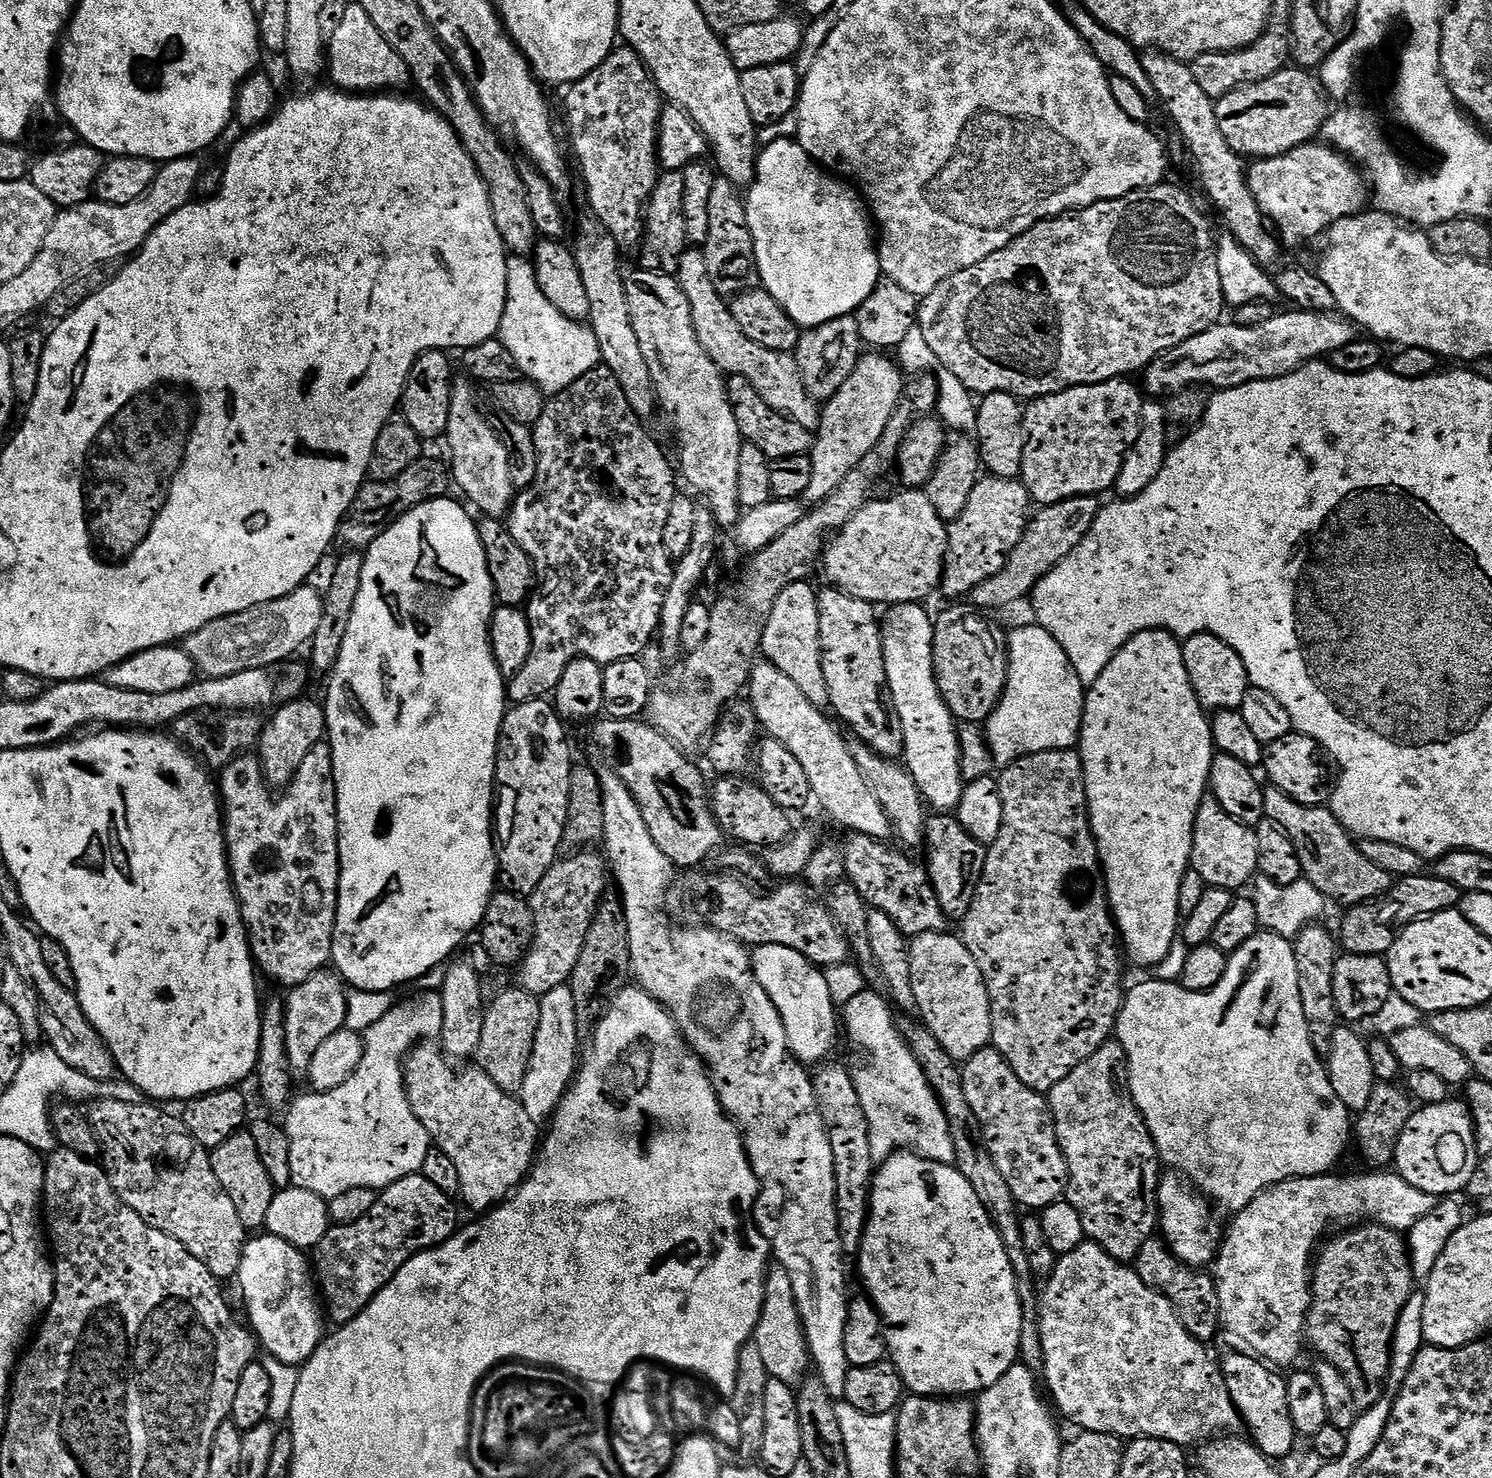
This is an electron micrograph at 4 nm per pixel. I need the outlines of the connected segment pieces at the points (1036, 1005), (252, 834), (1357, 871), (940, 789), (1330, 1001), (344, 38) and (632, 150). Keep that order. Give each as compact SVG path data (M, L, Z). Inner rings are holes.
M1063 748L1030 754L1007 765L1001 772L1004 773L999 773L998 779L1002 794L1002 830L998 830L996 841L987 845L986 866L978 882L974 902L970 902L970 910L962 921L962 939L970 954L974 954L974 962L978 962L978 970L982 970L982 978L986 982L992 1007L991 1047L1000 1051L1002 1058L1006 1058L1006 1062L1014 1070L1014 1074L1018 1074L1018 1078L1022 1078L1022 1082L1030 1086L1030 1090L1047 1094L1054 1086L1058 1086L1058 1082L1062 1082L1062 1078L1066 1078L1066 1074L1070 1074L1070 1070L1086 1062L1086 1058L1090 1058L1100 1047L1107 1044L1115 1033L1116 1020L1120 1017L1120 1005L1124 1003L1126 995L1125 961L1118 943L1118 929L1112 918L1112 908L1108 905L1108 888L1104 884L1100 852L1096 848L1096 839L1088 821L1086 782L1079 751Z
M326 742L314 746L310 754L306 754L306 762L298 766L298 774L279 793L275 800L273 789L264 779L259 759L255 755L245 754L230 762L218 776L218 795L222 801L224 818L224 841L228 843L228 868L232 871L232 886L236 889L236 899L240 902L240 917L244 920L244 929L248 931L248 947L252 950L253 961L261 973L264 972L272 980L285 984L291 990L310 979L314 973L323 969L332 959L332 935L336 925L336 903L340 889L340 855L338 854L338 818L336 817L336 783L334 782L334 766L332 765L332 748Z
M1268 786L1264 790L1264 814L1290 834L1290 842L1294 842L1294 850L1298 850L1298 862L1302 862L1303 879L1312 883L1328 902L1337 900L1343 906L1364 904L1387 896L1391 890L1394 877L1362 854L1359 843L1340 825L1331 807L1299 804L1285 792Z
M923 603L893 604L883 613L882 650L886 662L886 678L890 686L890 694L894 706L898 710L898 718L902 718L902 734L904 735L903 763L914 778L918 790L924 796L924 803L929 809L940 814L951 813L962 798L965 783L960 769L960 733L958 721L946 706L942 694L938 690L938 682L934 678L934 623L933 613L924 609Z
M1320 922L1305 925L1292 940L1292 949L1298 962L1298 990L1302 994L1302 1014L1306 1014L1310 1042L1321 1058L1327 1058L1334 1042L1334 1034L1342 1024L1334 1002L1334 966L1342 954L1342 949L1333 929L1331 932L1322 925Z
M359 2L352 5L340 16L336 25L331 25L326 40L326 72L332 75L331 83L337 89L353 94L388 94L393 90L404 90L412 84L412 75L398 58L398 53L390 47L390 42L382 38L378 26L370 22L366 10Z
M617 46L593 72L577 80L565 92L568 93L564 96L564 128L568 131L568 144L572 147L571 159L574 164L576 159L579 179L580 176L584 179L584 192L592 207L591 215L600 221L621 249L632 248L635 244L637 247L642 240L646 205L658 179L656 139L660 129L662 97L656 83L637 52L627 46Z

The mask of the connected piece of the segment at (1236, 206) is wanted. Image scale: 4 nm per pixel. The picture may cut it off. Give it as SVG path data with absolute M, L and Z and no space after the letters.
M1148 50L1140 57L1142 70L1150 78L1157 94L1159 107L1164 107L1166 115L1177 128L1179 139L1183 141L1190 160L1196 163L1196 172L1208 194L1208 200L1216 207L1226 232L1235 238L1250 255L1265 269L1271 264L1279 265L1282 245L1274 235L1264 211L1258 206L1254 194L1250 194L1245 161L1226 142L1222 129L1218 127L1216 100L1198 86L1194 79L1191 63L1167 56L1165 52Z

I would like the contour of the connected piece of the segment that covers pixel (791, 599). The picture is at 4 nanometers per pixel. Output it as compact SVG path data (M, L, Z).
M808 582L791 584L786 586L786 590L782 590L782 594L778 594L767 622L762 625L759 651L767 663L778 666L778 670L782 670L782 674L786 674L786 678L792 679L798 685L798 690L802 690L802 694L806 694L806 698L810 698L810 702L814 706L824 710L829 707L829 702L826 674L822 674L822 646L818 634L818 592L810 585L811 583Z

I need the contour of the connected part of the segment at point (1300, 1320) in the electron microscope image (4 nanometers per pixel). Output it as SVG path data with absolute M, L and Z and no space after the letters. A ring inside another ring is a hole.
M1368 1170L1365 1176L1336 1175L1337 1174L1325 1174L1323 1176L1303 1176L1298 1179L1288 1179L1286 1182L1276 1183L1274 1186L1258 1195L1254 1198L1253 1202L1241 1210L1241 1212L1235 1213L1233 1220L1236 1221L1233 1222L1232 1229L1230 1229L1229 1232L1227 1229L1226 1235L1222 1240L1220 1251L1214 1261L1214 1269L1216 1268L1216 1272L1214 1271L1214 1279L1216 1281L1216 1289L1218 1290L1218 1302L1222 1302L1221 1325L1223 1325L1227 1331L1229 1328L1234 1335L1241 1336L1241 1338L1244 1339L1245 1345L1243 1344L1243 1347L1245 1349L1251 1350L1259 1359L1280 1370L1285 1370L1284 1368L1288 1367L1288 1369L1291 1369L1293 1367L1291 1364L1299 1358L1300 1351L1306 1348L1308 1313L1312 1307L1314 1257L1317 1255L1318 1249L1321 1247L1325 1237L1335 1233L1337 1230L1343 1229L1345 1226L1355 1225L1357 1222L1381 1224L1395 1232L1407 1234L1417 1222L1422 1218L1426 1218L1426 1214L1430 1214L1430 1210L1434 1210L1438 1203L1437 1196L1434 1194L1426 1194L1426 1190L1418 1190L1418 1186L1410 1186L1410 1182L1406 1182L1406 1178L1402 1178L1395 1170Z

